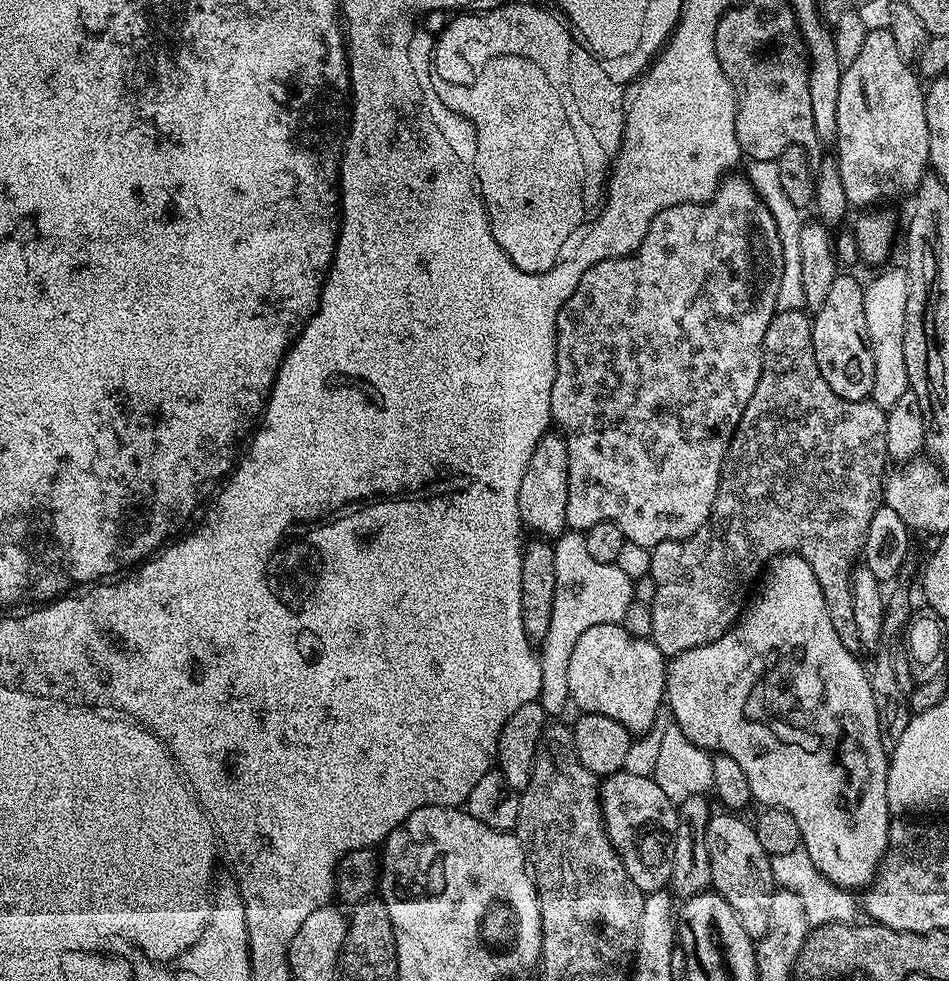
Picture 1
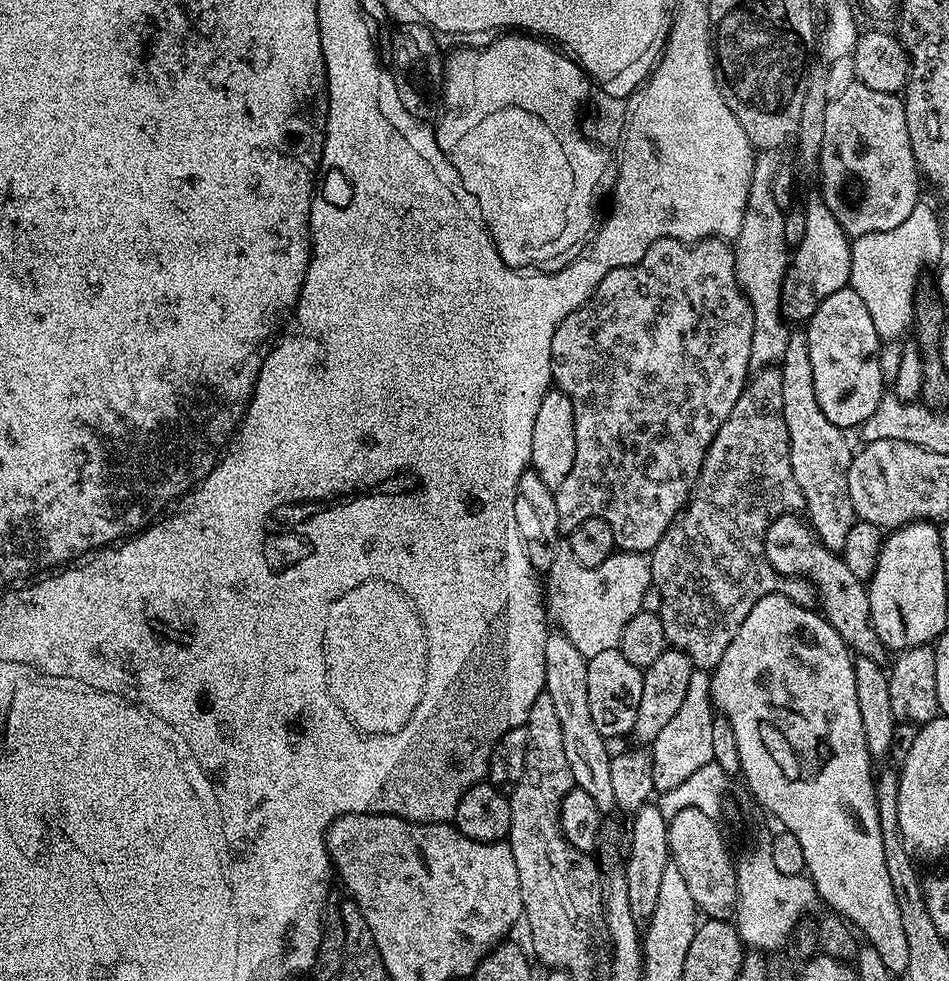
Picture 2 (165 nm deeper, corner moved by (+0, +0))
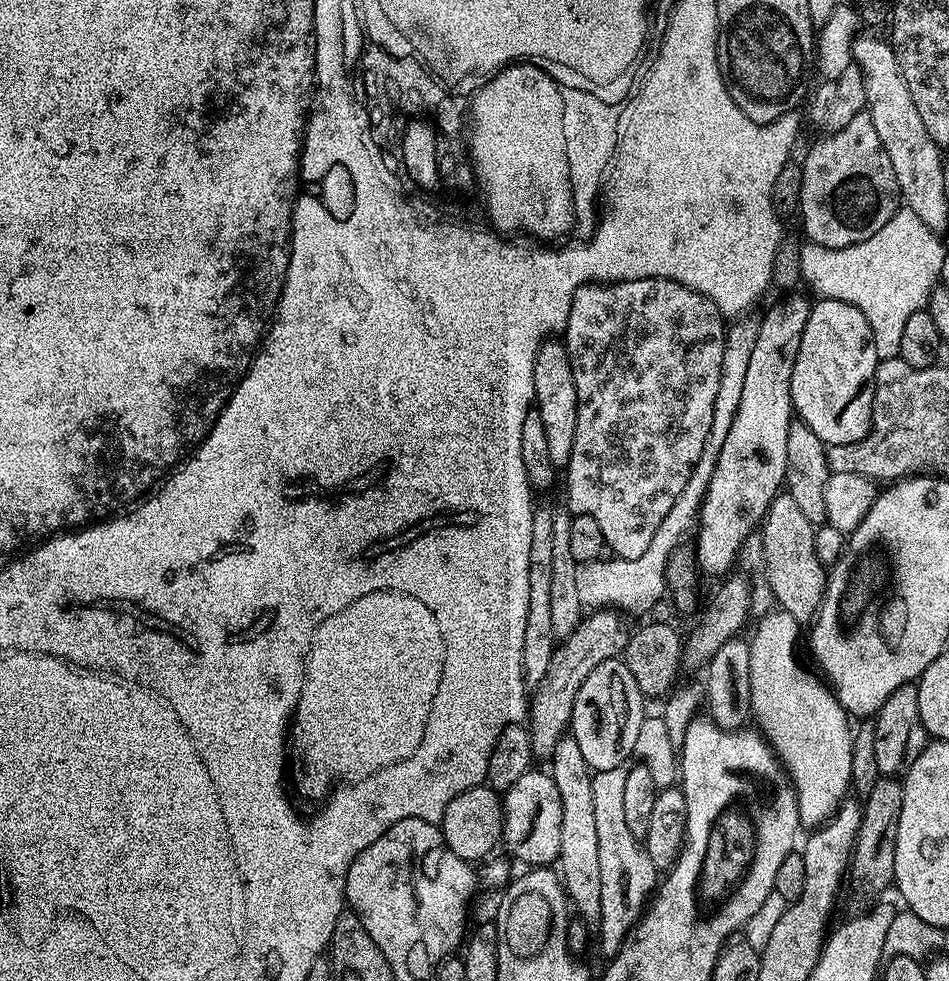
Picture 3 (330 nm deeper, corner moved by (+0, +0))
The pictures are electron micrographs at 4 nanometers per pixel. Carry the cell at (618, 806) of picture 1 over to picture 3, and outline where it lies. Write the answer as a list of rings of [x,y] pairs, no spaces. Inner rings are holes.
[[[529,770],[503,793],[504,835],[502,848],[513,852],[524,866],[548,866],[559,854],[562,827],[562,798],[547,771]]]

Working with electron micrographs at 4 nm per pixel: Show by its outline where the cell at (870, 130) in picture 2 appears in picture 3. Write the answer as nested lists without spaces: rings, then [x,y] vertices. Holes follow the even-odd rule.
[[[867,111],[860,112],[854,118],[850,118],[846,122],[846,126],[842,126],[842,130],[824,134],[824,137],[805,154],[804,160],[802,159],[802,194],[800,195],[800,210],[798,216],[799,219],[804,219],[804,232],[808,235],[807,239],[811,243],[822,246],[823,248],[845,248],[846,246],[854,246],[858,242],[862,242],[866,238],[878,234],[878,230],[882,230],[882,226],[886,226],[886,222],[890,222],[890,218],[896,215],[899,196],[900,187],[894,178],[894,166],[890,166],[890,158],[878,138],[878,130],[874,130],[874,122],[868,116]]]

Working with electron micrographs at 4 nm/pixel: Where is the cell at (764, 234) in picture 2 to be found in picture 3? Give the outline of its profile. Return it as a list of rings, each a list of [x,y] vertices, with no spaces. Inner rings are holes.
[[[740,318],[736,324],[727,329],[722,354],[722,378],[718,382],[718,398],[714,398],[714,419],[710,421],[710,434],[706,434],[706,446],[702,446],[702,454],[686,487],[670,513],[666,514],[657,533],[654,534],[650,547],[638,559],[601,558],[586,564],[579,564],[576,572],[576,583],[580,593],[580,602],[588,610],[604,610],[611,608],[629,614],[649,613],[654,603],[665,595],[667,584],[665,570],[668,562],[677,551],[684,536],[696,522],[700,504],[713,477],[714,466],[718,462],[718,454],[722,454],[722,446],[726,442],[726,434],[730,434],[730,425],[734,422],[734,414],[738,414],[738,402],[742,398],[742,385],[746,379],[746,369],[754,351],[754,338],[758,338],[759,323],[752,318]]]

